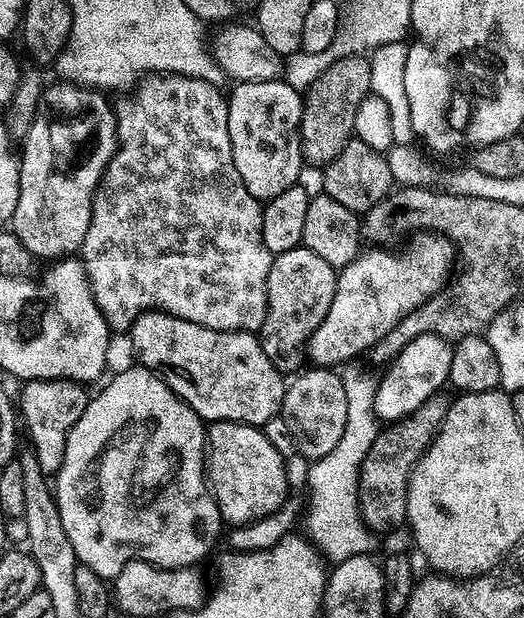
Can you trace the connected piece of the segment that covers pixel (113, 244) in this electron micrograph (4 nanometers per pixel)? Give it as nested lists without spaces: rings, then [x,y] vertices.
[[[160,73],[158,75],[144,76],[144,81],[140,83],[139,90],[135,93],[131,105],[127,105],[117,113],[117,148],[111,154],[111,158],[101,170],[101,176],[98,178],[94,188],[94,196],[91,198],[91,222],[89,231],[83,240],[81,250],[81,264],[84,271],[87,272],[87,281],[91,285],[91,293],[95,296],[95,302],[99,310],[103,312],[103,318],[107,320],[108,326],[112,330],[123,329],[130,330],[130,327],[143,313],[148,311],[158,311],[161,313],[171,313],[181,319],[189,319],[189,323],[197,323],[201,327],[209,327],[213,331],[225,331],[226,333],[255,333],[262,330],[265,319],[267,318],[267,280],[269,279],[269,267],[271,266],[272,254],[269,247],[266,246],[266,239],[263,233],[263,205],[253,195],[249,193],[249,187],[241,181],[241,175],[237,173],[237,167],[233,161],[233,147],[229,143],[229,111],[227,110],[227,97],[225,93],[219,90],[218,84],[203,81],[200,77],[184,77],[180,73]]]

